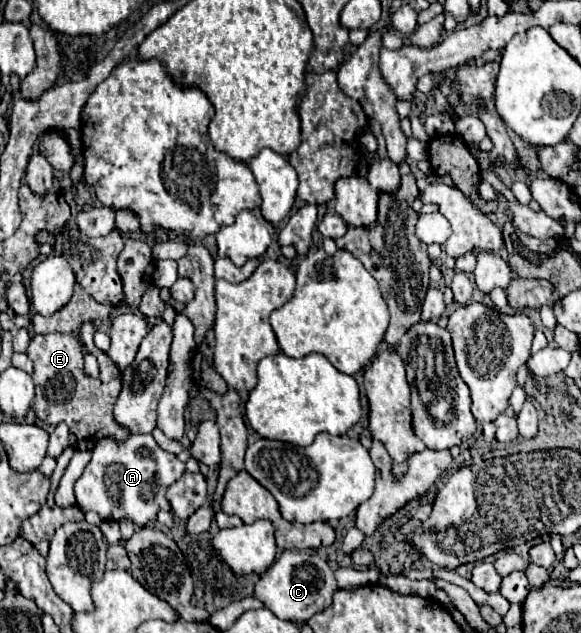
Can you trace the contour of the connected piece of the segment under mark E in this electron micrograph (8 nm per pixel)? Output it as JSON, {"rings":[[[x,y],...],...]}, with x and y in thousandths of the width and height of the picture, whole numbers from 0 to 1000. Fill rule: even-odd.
{"rings":[[[145,510],[138,536],[131,536],[127,529],[110,529],[110,526],[59,529],[45,555],[45,561],[59,573],[55,599],[65,611],[59,640],[55,640],[59,652],[83,671],[114,668],[120,675],[127,709],[158,709],[165,694],[176,694],[176,690],[196,690],[203,697],[213,697],[224,690],[220,678],[207,675],[193,652],[196,633],[210,615],[210,589],[182,558],[165,551],[158,539],[165,523],[169,520],[162,517],[162,510]],[[138,542],[145,542],[151,555],[169,567],[172,573],[169,599],[155,599],[145,592]]]}

